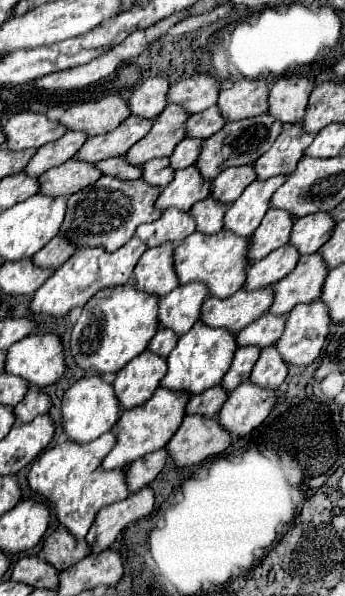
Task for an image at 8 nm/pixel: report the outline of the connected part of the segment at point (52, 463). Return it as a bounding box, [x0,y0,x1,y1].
[29,431,129,539]

